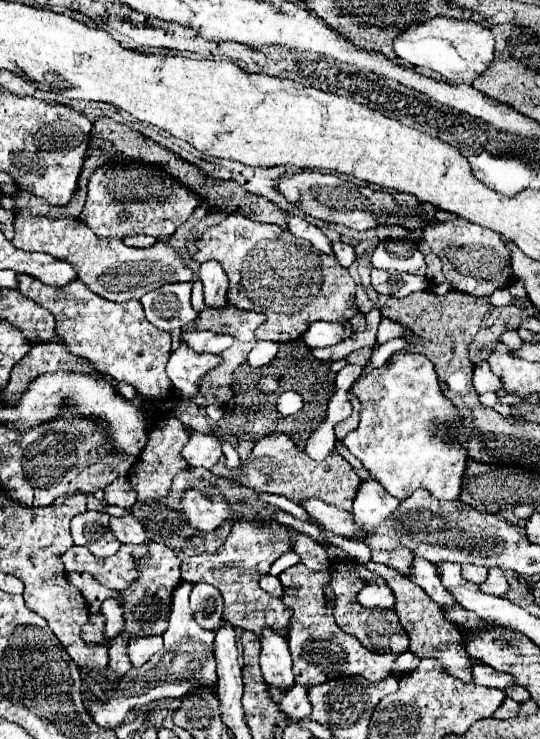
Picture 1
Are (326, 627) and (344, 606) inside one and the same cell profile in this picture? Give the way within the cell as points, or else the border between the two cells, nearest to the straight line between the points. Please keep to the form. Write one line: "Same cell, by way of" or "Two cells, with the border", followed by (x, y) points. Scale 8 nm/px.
Two cells, with the border (327, 569), (330, 571), (330, 586), (334, 593), (333, 615), (337, 625), (343, 631), (357, 637), (363, 647), (377, 653)

